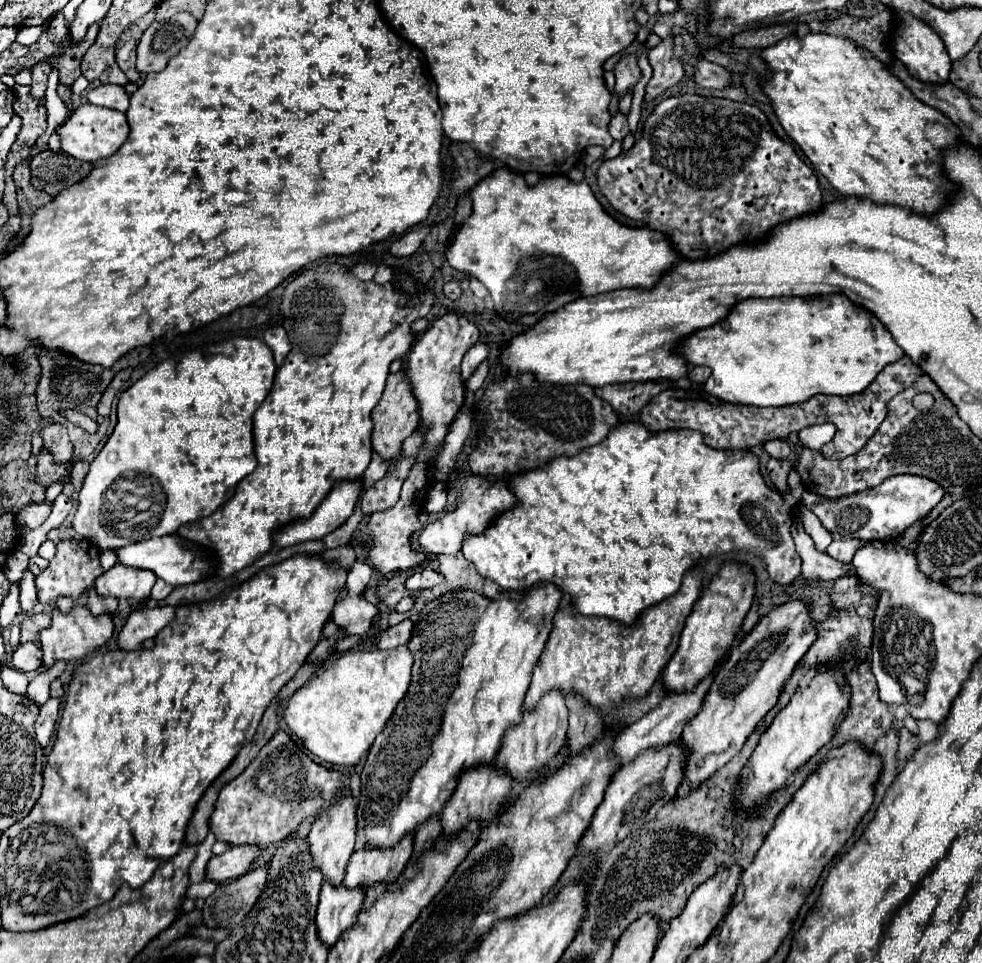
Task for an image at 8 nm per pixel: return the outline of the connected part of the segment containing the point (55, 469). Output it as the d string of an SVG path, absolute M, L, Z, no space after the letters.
M43 453L39 457L39 465L37 465L37 483L49 487L53 481L59 481L73 465L55 465L53 463L53 455L51 453Z

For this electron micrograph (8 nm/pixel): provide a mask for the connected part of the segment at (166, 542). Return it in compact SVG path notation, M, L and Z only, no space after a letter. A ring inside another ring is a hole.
M167 535L167 537L131 543L127 547L115 549L115 553L117 553L117 563L127 565L127 567L137 567L137 569L149 569L159 579L163 579L165 583L169 583L173 587L195 583L209 569L209 565L205 565L205 559L199 559L197 549L193 549L193 545L187 539L181 539L179 535Z

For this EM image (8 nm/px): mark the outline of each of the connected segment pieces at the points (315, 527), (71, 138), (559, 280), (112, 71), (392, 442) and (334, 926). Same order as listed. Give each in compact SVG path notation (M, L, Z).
M361 481L359 483L339 483L337 487L333 487L333 491L325 497L325 503L317 507L313 517L301 519L301 523L289 523L289 527L285 527L281 535L277 535L277 547L321 539L333 529L337 529L339 525L343 525L355 509L359 491L361 491Z
M79 105L71 117L65 121L65 125L59 131L61 137L61 149L65 153L69 153L71 157L79 159L79 161L89 161L95 163L99 159L107 159L111 157L129 137L129 123L125 113L107 109L107 107L97 107L97 105Z
M499 167L495 169L491 175L487 175L485 179L481 179L470 192L471 201L473 201L473 215L463 221L461 227L455 229L451 241L449 241L449 247L445 251L447 255L447 261L453 269L457 271L465 271L473 277L477 277L489 291L489 295L493 297L495 301L495 311L505 317L505 319L511 319L511 321L517 321L521 325L527 325L531 327L537 319L541 319L545 313L551 313L559 307L563 307L565 303L569 301L575 301L579 297L587 297L587 295L597 295L597 293L607 293L607 291L613 291L613 289L623 289L623 287L643 287L643 289L653 289L657 285L657 281L673 267L679 263L679 255L677 251L673 249L673 243L669 239L665 239L665 235L661 231L653 231L649 227L627 227L627 225L621 225L619 221L615 221L603 207L601 203L595 199L591 187L581 181L581 183L571 183L569 179L565 177L557 177L557 175L551 175L551 177L541 177L541 181L533 187L527 187L523 177L517 175L515 171L511 171L509 167Z
M117 65L105 69L105 73L99 77L99 81L101 81L103 85L105 85L105 83L113 83L113 85L127 85L127 83L129 83L127 75L125 75Z
M405 369L397 371L397 373L391 373L387 377L387 385L385 385L385 391L383 391L383 397L381 401L375 405L375 409L371 411L371 419L373 419L373 451L377 455L383 457L385 463L391 463L399 453L401 453L401 445L403 441L415 431L417 423L419 423L419 413L417 413L417 401L411 393L411 387L409 387L409 381L405 377Z
M329 881L323 883L317 907L317 937L325 947L333 947L345 931L355 927L361 911L363 891L333 887Z

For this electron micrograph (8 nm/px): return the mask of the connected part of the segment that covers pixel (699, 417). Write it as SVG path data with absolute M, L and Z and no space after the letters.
M905 355L899 361L889 363L863 393L857 393L853 397L815 395L803 403L773 409L727 403L705 393L703 389L667 389L661 395L653 397L641 409L641 423L651 433L673 429L695 429L713 449L753 449L771 439L787 439L791 433L799 433L801 429L811 425L833 423L837 427L837 433L833 441L821 449L821 453L831 459L843 459L865 447L865 443L871 439L871 435L887 417L889 399L893 399L911 383L915 383L915 379L921 375L923 375L921 367Z

